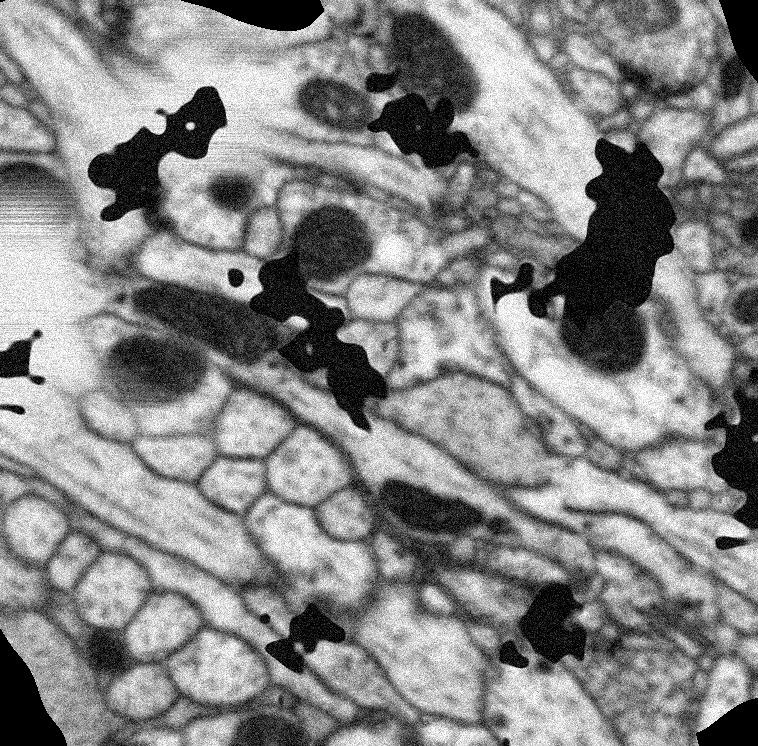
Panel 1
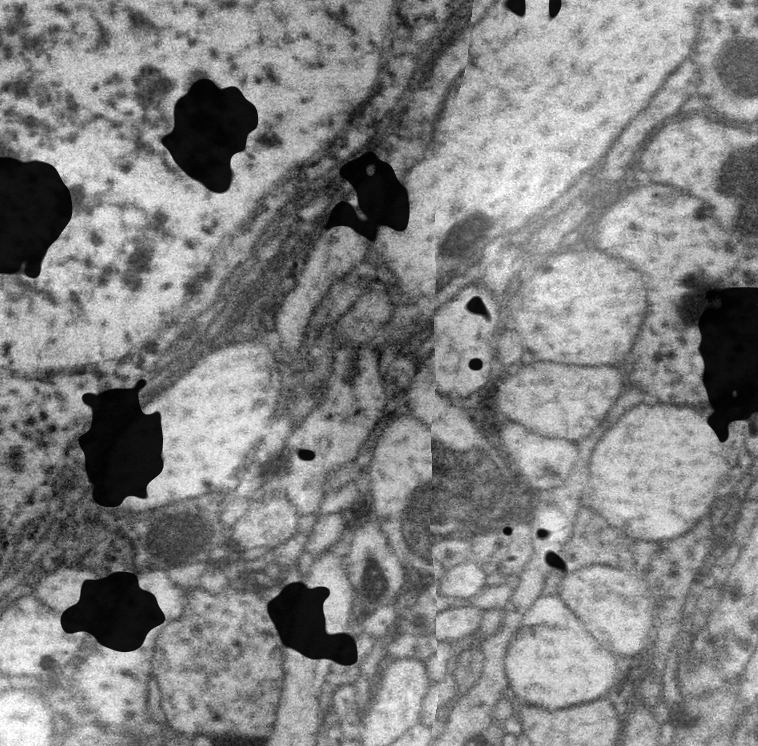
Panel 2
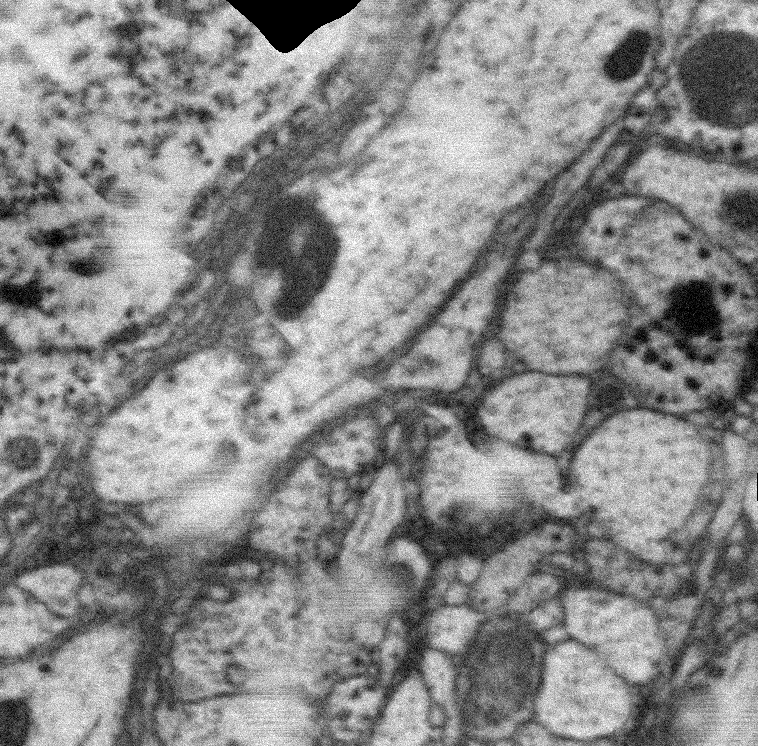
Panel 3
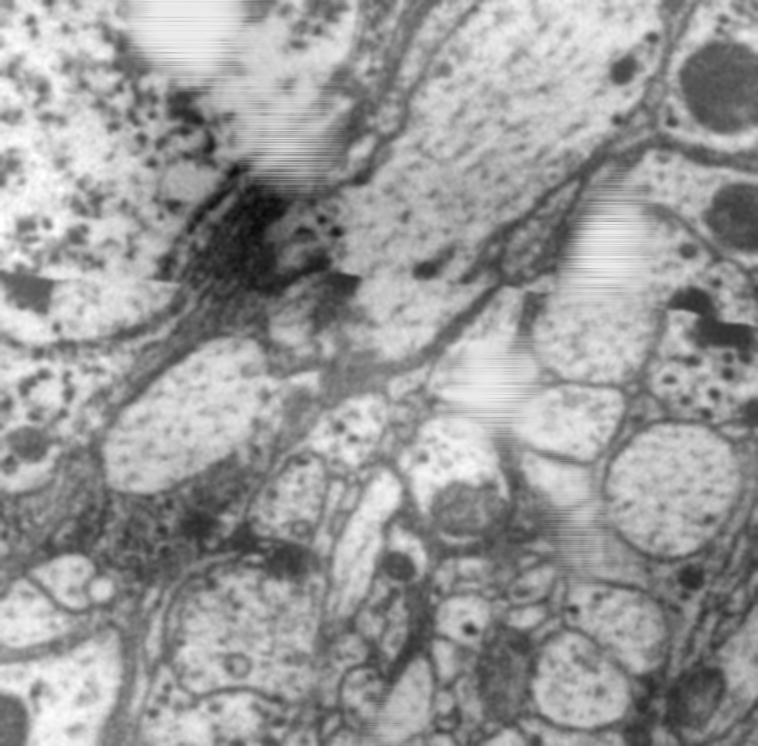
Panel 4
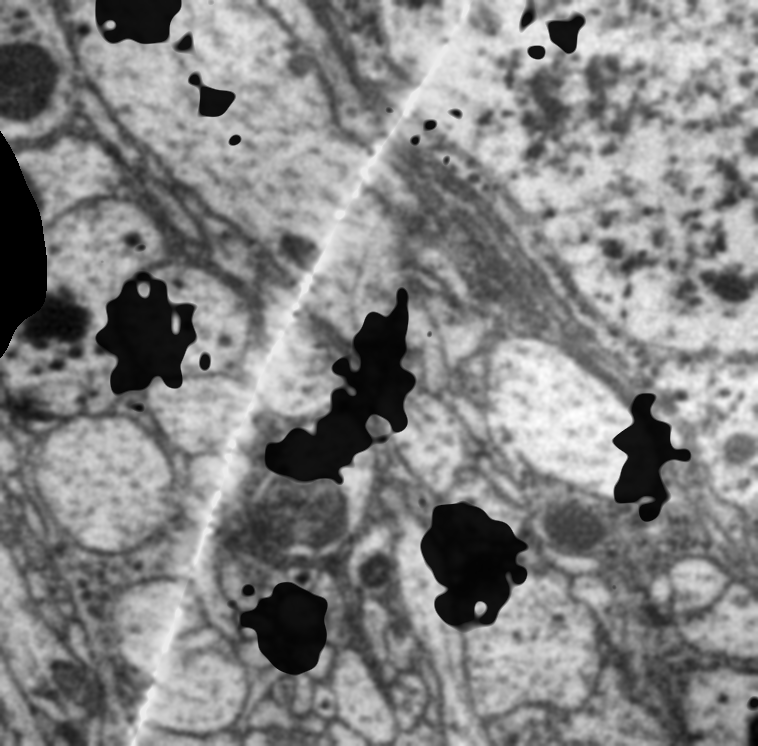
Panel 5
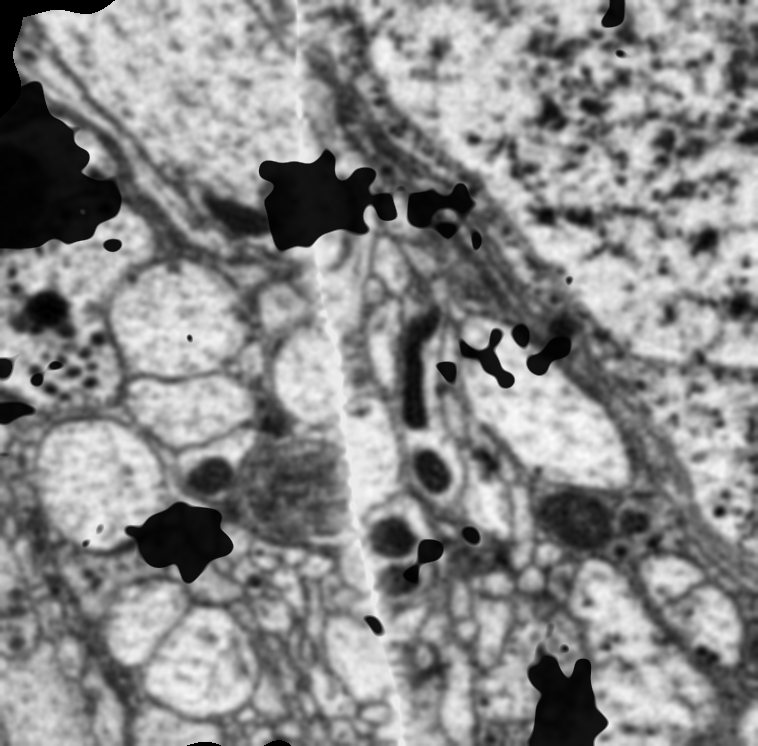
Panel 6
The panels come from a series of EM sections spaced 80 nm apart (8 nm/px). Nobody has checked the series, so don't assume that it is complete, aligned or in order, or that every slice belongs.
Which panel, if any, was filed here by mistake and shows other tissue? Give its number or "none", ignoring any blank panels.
1

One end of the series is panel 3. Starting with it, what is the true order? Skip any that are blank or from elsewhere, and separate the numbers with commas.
3, 4, 5, 2, 6

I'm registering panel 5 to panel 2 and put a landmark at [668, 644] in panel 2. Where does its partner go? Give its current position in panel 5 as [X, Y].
[93, 657]

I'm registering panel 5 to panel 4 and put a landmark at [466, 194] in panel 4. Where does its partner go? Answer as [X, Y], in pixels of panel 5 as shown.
[277, 188]

